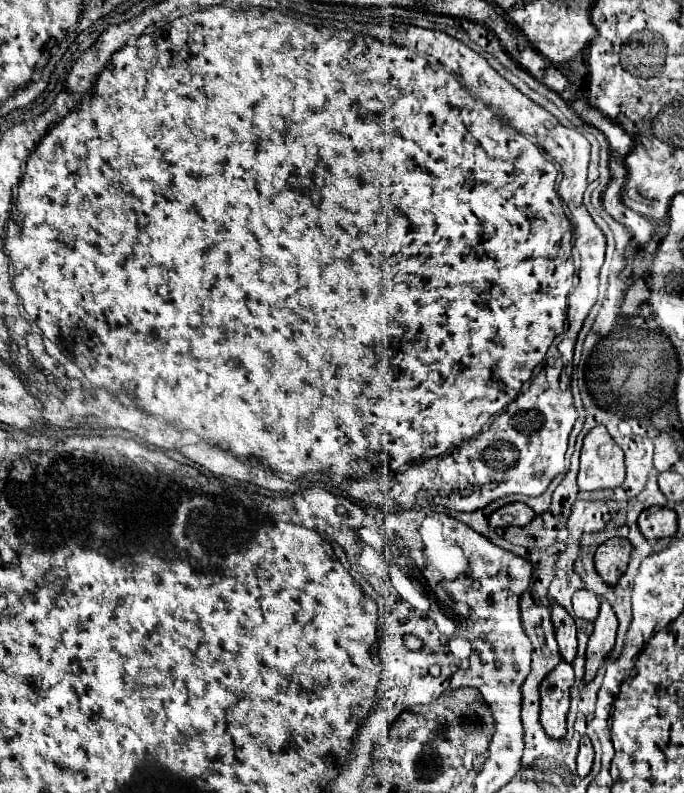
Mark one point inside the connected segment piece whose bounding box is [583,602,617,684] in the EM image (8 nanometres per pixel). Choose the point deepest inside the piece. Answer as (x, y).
(603, 637)

